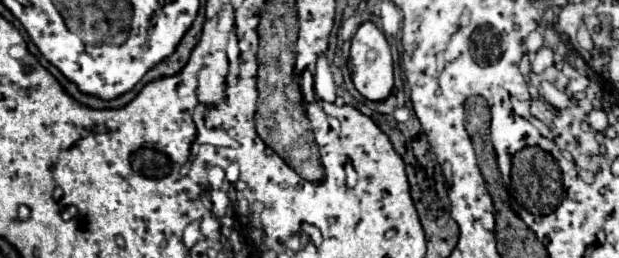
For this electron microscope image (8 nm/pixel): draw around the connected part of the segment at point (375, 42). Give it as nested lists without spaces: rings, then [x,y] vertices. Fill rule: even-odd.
[[[364,23],[358,33],[352,39],[352,49],[350,49],[350,61],[348,61],[350,73],[352,73],[352,83],[360,91],[362,97],[368,101],[386,101],[394,89],[394,75],[392,75],[392,55],[390,55],[390,45],[382,31],[374,23]]]

